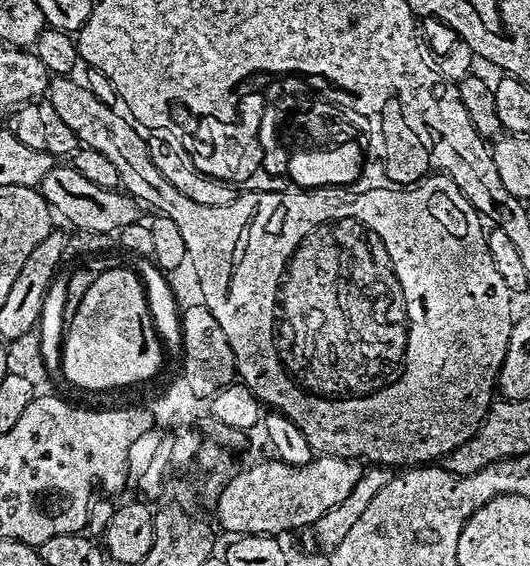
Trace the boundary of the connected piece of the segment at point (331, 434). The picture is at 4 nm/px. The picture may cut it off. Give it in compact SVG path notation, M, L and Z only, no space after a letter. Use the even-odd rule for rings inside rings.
M55 76L48 81L46 101L53 104L53 108L57 112L57 116L61 116L61 120L65 120L65 124L69 128L73 128L73 132L79 137L80 143L86 149L101 152L101 156L105 156L105 160L109 160L109 164L113 164L113 168L117 168L119 173L119 186L124 191L138 200L144 207L152 206L155 212L162 217L173 220L173 224L177 224L177 229L181 231L181 236L185 239L185 248L189 259L189 266L195 269L195 278L199 281L199 290L203 293L201 298L202 305L213 312L213 316L217 320L217 324L221 324L221 332L225 332L225 340L229 340L229 348L233 348L233 356L235 357L235 368L238 377L250 388L259 398L260 403L264 407L270 408L272 411L279 411L288 417L304 433L309 446L313 451L319 454L336 454L342 458L358 458L366 460L371 464L382 464L392 468L410 468L416 464L431 464L436 460L442 459L453 448L457 448L469 440L477 432L477 428L483 423L483 418L487 414L487 407L493 401L493 391L497 386L499 377L499 369L505 360L505 348L509 348L509 336L511 335L511 323L513 321L513 313L511 314L511 301L513 295L511 289L505 284L505 280L501 280L497 268L493 265L493 256L487 253L487 234L484 219L475 211L473 204L469 204L469 200L465 200L465 196L461 192L461 188L454 180L448 178L445 174L436 174L431 181L427 181L426 185L413 188L412 190L389 192L384 186L372 186L363 188L360 194L354 194L351 190L339 190L340 188L290 188L291 190L255 190L252 194L247 192L240 193L237 200L233 200L233 204L225 204L221 208L209 208L205 204L196 204L194 200L189 200L189 196L185 196L181 192L177 192L177 188L173 188L173 184L169 184L169 180L165 180L165 176L161 176L161 172L157 172L157 164L153 164L153 156L149 156L149 148L147 147L146 137L122 113L118 114L114 105L107 105L95 95L90 88L82 81L74 82L71 76Z

